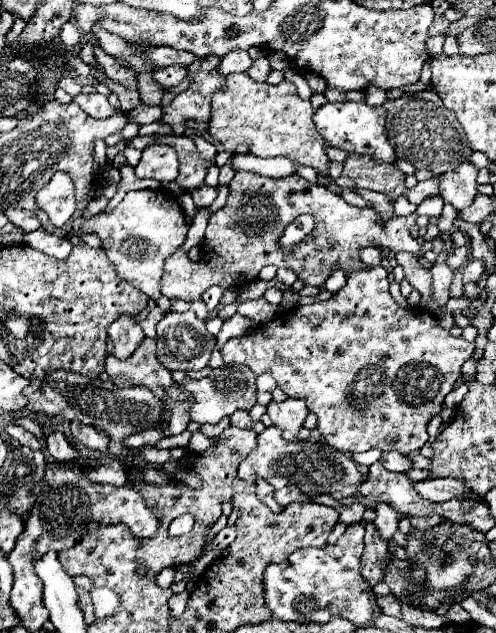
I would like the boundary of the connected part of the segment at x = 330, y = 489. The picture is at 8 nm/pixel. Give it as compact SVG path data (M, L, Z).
M277 426L265 428L257 436L257 446L251 454L239 464L239 478L243 480L267 480L273 488L283 486L297 486L303 494L319 496L319 494L333 494L345 486L361 484L363 474L359 472L357 464L353 462L351 454L337 452L329 448L325 442L285 442L281 440L281 432Z

